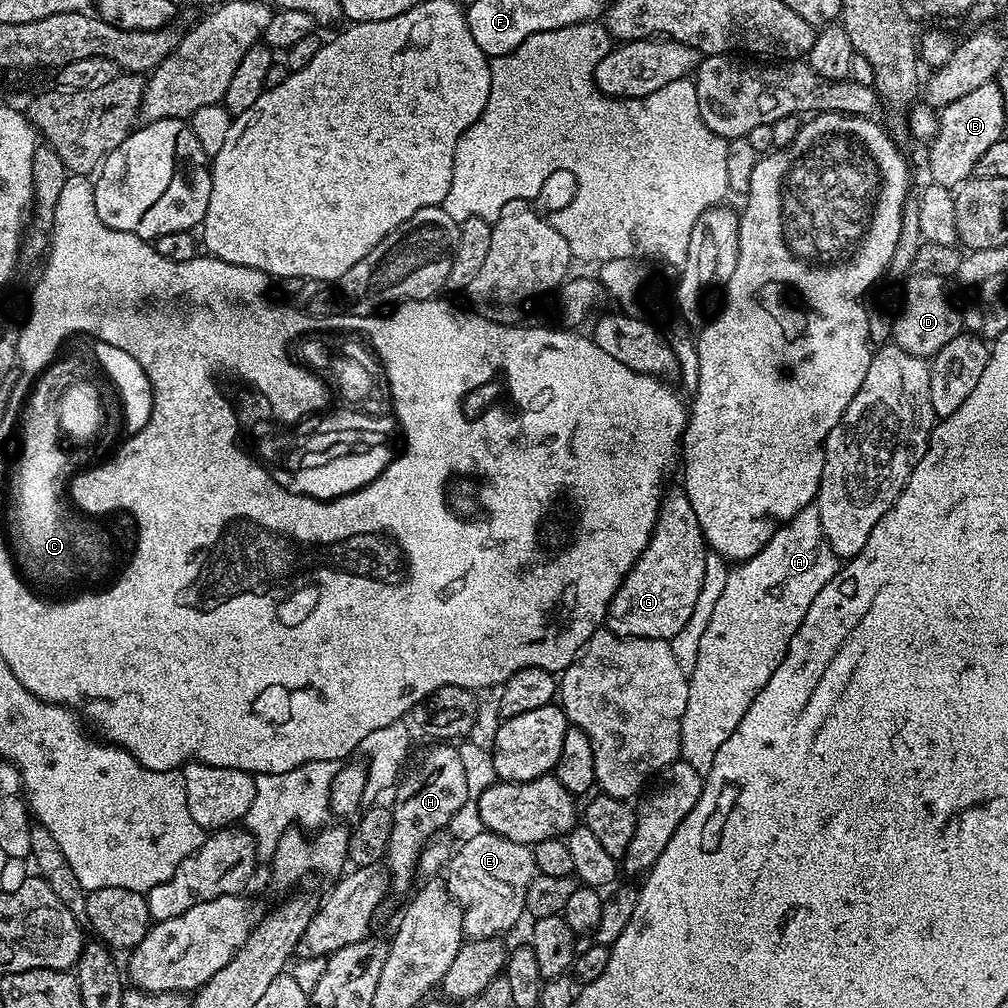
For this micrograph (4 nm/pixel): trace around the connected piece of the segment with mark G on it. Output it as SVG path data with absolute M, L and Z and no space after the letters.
M676 490L663 497L660 510L654 516L654 531L648 539L647 546L636 559L632 569L624 575L624 581L616 587L612 601L608 606L606 617L607 631L616 636L633 636L634 638L654 638L671 641L682 626L694 614L694 602L698 602L698 590L702 590L702 578L706 574L706 558L709 546L704 540L702 526L698 526L698 514L694 514L694 506L690 506L688 496L682 490Z

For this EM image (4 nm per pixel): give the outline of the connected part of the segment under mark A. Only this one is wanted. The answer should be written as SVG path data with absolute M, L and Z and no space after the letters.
M809 506L800 511L787 524L777 527L770 542L766 542L748 560L739 561L729 571L726 578L726 590L722 590L722 598L718 598L718 602L714 602L714 614L710 614L710 622L706 622L706 630L702 630L702 638L698 642L698 662L688 677L688 697L686 698L686 714L682 718L680 751L683 761L694 766L694 770L698 770L701 774L707 774L710 771L714 762L714 754L718 754L718 746L722 746L722 742L726 742L726 738L730 738L730 734L734 734L734 730L738 730L738 722L742 722L742 718L746 718L746 710L750 710L754 698L758 698L758 694L764 689L766 682L770 682L770 674L774 674L774 670L778 670L782 658L786 658L790 638L794 638L798 626L802 626L802 618L806 618L806 610L810 610L810 602L814 602L814 598L818 598L818 590L822 590L822 586L826 586L826 582L830 582L830 578L834 578L837 570L838 557L833 554L831 546L822 534L822 522L818 518L818 510L815 506Z

